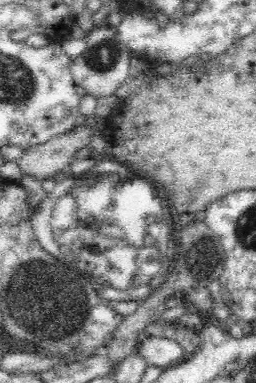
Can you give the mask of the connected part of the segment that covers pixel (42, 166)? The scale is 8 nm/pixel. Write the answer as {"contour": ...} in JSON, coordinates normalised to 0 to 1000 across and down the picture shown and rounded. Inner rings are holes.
{"contour":[[[422,313],[379,316],[363,332],[316,326],[168,376],[141,376],[141,384],[105,386],[90,394],[90,407],[66,418],[86,457],[168,470],[207,465],[230,449],[254,449],[285,428],[297,397],[348,381],[359,347],[406,347],[414,321]]]}

